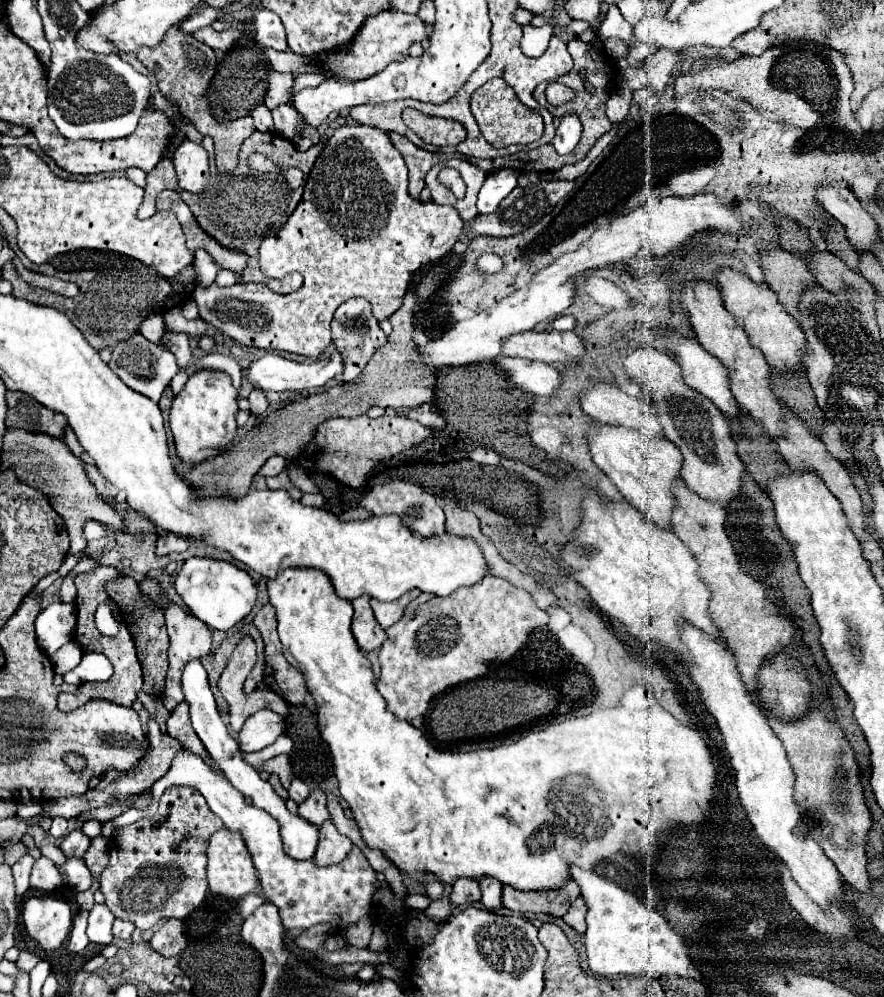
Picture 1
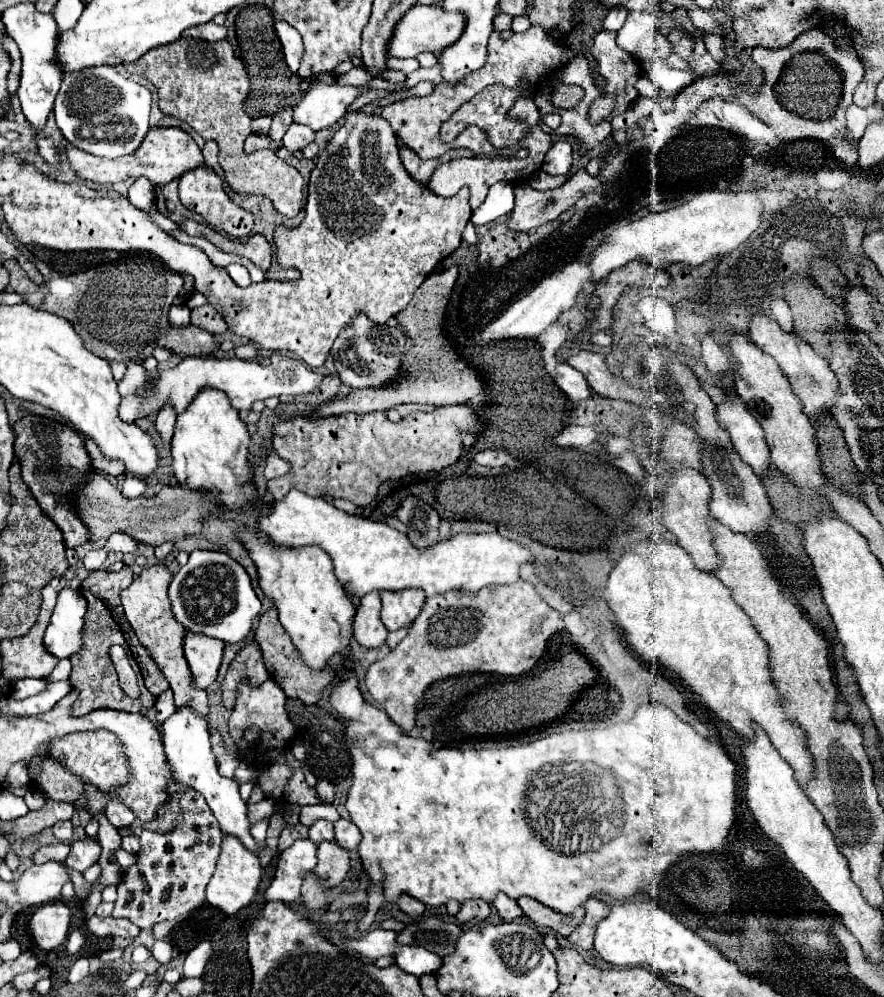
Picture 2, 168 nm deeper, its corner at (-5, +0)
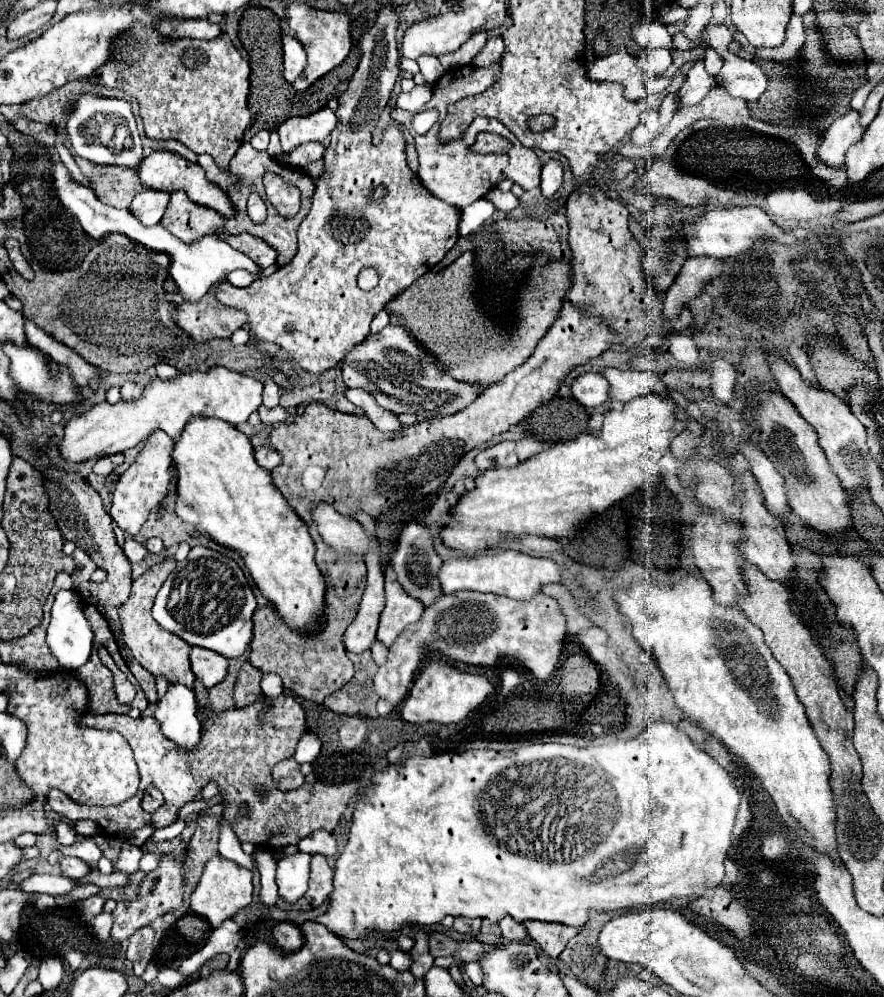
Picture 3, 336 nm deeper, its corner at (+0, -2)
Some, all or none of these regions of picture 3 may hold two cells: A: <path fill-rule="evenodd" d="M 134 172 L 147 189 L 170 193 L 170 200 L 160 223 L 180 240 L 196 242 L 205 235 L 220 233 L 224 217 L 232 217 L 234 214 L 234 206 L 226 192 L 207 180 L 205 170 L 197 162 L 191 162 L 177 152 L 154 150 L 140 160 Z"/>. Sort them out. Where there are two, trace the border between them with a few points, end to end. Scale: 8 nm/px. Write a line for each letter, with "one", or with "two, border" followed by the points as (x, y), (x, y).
A: two, border (169, 192), (181, 189), (193, 201), (215, 209), (223, 217)

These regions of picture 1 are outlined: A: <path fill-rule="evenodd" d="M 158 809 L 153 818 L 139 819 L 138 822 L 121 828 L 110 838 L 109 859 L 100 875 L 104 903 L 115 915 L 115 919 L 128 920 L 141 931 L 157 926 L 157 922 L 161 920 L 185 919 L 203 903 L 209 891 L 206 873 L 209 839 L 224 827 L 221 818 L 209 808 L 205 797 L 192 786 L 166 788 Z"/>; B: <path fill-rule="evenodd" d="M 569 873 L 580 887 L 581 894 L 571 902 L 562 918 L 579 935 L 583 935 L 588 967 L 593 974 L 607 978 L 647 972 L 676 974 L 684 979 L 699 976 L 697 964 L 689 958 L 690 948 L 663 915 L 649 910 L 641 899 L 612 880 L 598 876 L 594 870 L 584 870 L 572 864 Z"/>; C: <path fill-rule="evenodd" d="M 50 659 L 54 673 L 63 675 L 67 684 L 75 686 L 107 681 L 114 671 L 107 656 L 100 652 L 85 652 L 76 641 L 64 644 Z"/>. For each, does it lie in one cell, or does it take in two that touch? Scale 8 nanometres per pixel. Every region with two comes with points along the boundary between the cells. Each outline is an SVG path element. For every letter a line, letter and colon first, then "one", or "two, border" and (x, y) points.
A: one
B: two, border (580, 894), (586, 908), (584, 918), (586, 928), (583, 935)
C: two, border (85, 652), (80, 657), (80, 660), (63, 675)

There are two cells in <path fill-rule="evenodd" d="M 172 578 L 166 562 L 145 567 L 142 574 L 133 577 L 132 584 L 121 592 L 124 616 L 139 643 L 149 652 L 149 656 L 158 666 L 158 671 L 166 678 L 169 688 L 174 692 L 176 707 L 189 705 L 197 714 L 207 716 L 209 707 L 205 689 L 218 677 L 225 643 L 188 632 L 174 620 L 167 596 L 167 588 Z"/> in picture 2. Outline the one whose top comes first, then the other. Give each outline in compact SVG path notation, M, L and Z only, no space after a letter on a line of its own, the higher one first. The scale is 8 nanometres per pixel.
M166 562L145 567L142 574L133 577L132 584L121 592L124 616L138 637L139 643L149 652L149 656L158 666L158 671L166 678L169 688L174 692L176 707L189 705L197 714L207 716L209 707L206 690L197 688L193 683L191 670L184 655L186 629L174 620L174 615L171 615L167 588L172 578Z
M186 631L184 655L197 688L209 688L218 677L223 660L225 643L208 636L195 635Z

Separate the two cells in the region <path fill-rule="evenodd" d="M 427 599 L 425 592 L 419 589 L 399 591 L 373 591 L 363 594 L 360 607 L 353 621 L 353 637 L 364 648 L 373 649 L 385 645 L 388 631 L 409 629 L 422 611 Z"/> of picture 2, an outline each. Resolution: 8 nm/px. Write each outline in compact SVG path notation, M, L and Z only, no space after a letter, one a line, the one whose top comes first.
M419 589L381 591L381 621L389 632L409 629L427 599Z
M381 591L363 594L360 607L353 621L353 637L364 648L373 649L385 645L388 629L381 621Z

